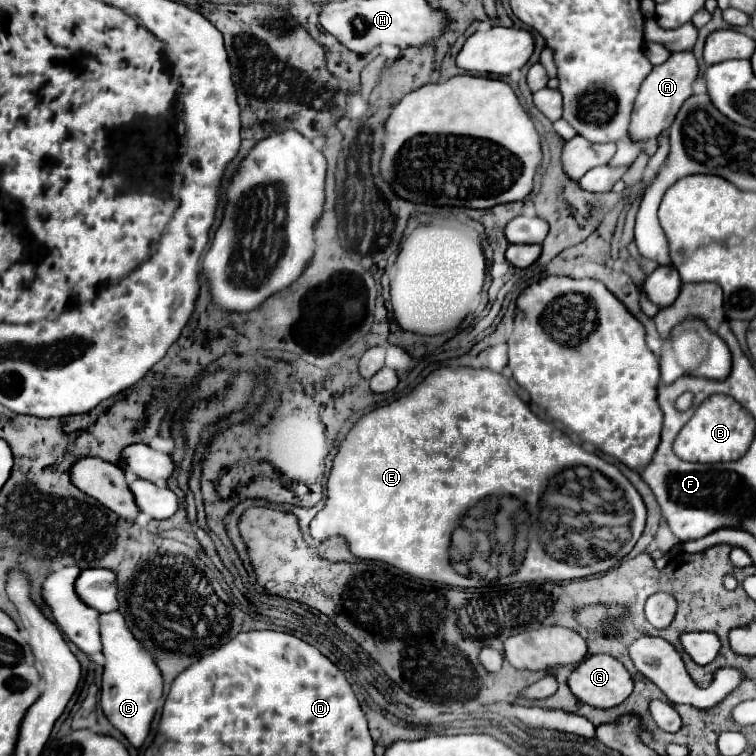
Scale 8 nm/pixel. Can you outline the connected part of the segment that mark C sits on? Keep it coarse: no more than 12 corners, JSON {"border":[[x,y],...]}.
{"border":[[119,612],[101,614],[107,720],[139,748],[163,694]]}

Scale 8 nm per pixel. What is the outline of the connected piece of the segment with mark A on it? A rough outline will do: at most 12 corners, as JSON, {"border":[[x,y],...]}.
{"border":[[671,54],[641,84],[631,140],[655,138],[693,94],[699,64]]}

